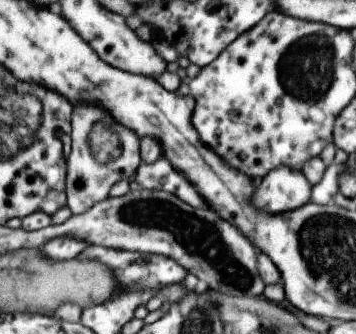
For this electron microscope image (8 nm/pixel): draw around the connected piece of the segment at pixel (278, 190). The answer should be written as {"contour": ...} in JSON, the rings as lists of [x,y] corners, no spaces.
{"contour":[[[277,165],[262,177],[251,197],[255,209],[259,207],[267,213],[283,213],[309,202],[311,185],[301,170]]]}

